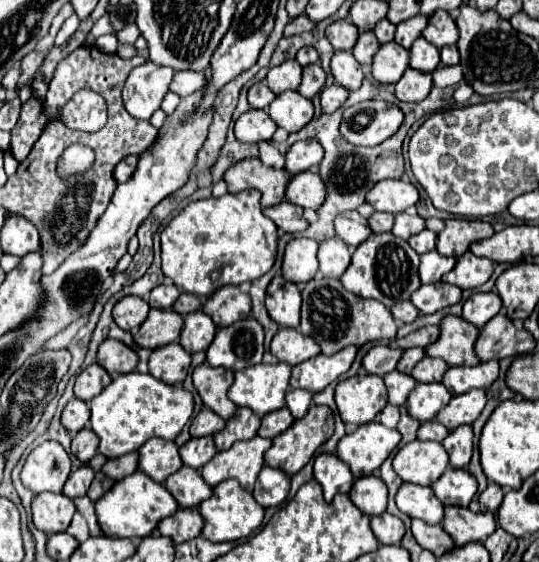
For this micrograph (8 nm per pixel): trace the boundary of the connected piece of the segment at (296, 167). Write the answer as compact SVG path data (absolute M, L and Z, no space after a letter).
M315 139L311 141L297 141L285 155L285 169L289 173L301 173L319 165L323 159L323 147Z

